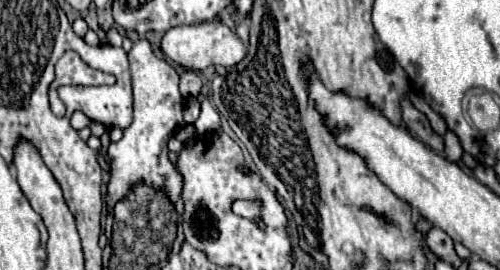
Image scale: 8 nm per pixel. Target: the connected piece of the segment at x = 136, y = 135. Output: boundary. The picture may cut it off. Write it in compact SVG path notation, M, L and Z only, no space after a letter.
M139 40L131 48L131 82L133 82L133 122L123 130L123 138L119 142L111 142L109 156L111 156L111 180L107 192L113 200L121 200L129 190L131 184L137 180L149 182L157 188L163 188L169 200L175 204L177 210L179 230L172 252L178 253L185 237L182 235L184 204L181 198L183 178L175 168L159 168L159 154L163 142L183 126L183 96L179 92L179 74L173 66L169 66L163 58L157 58L149 40Z

